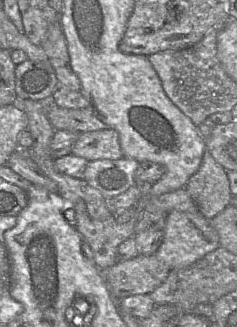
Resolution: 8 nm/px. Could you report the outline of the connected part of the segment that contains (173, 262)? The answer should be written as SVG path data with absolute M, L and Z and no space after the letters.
M198 210L196 213L171 211L168 213L164 227L163 241L155 255L170 270L182 269L191 266L206 254L220 247L219 235Z

